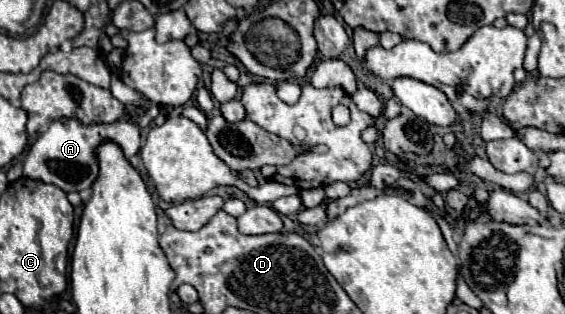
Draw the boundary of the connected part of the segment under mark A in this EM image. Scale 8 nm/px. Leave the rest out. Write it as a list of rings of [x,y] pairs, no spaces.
[[[65,118],[65,124],[55,120],[29,148],[27,158],[23,162],[23,176],[49,182],[49,184],[53,182],[63,192],[89,190],[99,176],[99,164],[97,164],[95,150],[97,150],[97,144],[103,144],[105,140],[113,140],[115,144],[121,144],[125,158],[131,158],[141,148],[141,128],[131,124],[129,120],[123,120],[123,122],[117,120],[107,126],[105,124],[81,124],[77,118]]]

